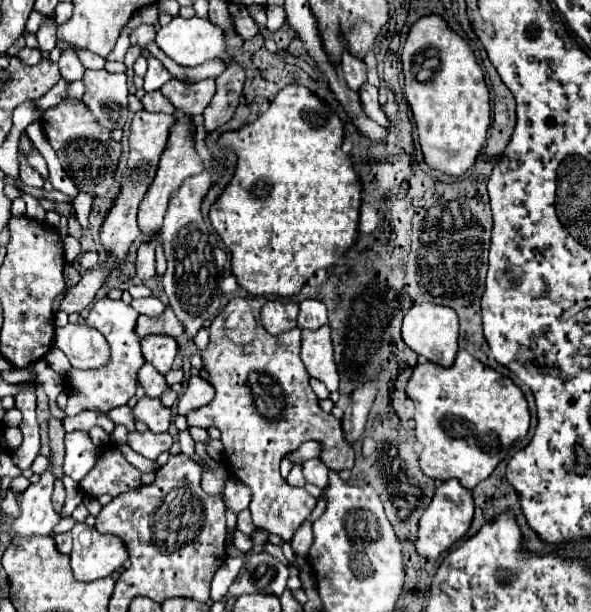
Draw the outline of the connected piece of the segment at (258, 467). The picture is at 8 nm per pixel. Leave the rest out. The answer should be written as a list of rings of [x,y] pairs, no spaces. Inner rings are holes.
[[[232,298],[226,308],[212,320],[208,332],[210,332],[210,344],[204,350],[204,366],[210,372],[210,382],[216,388],[214,400],[188,414],[188,426],[210,428],[215,427],[222,432],[220,440],[224,444],[224,456],[232,468],[234,478],[238,478],[242,484],[246,484],[252,492],[250,500],[250,512],[252,522],[256,528],[264,528],[270,534],[278,534],[282,540],[292,540],[294,532],[300,528],[300,524],[312,514],[316,506],[316,498],[312,498],[304,488],[290,486],[278,470],[280,460],[294,452],[300,444],[308,440],[322,442],[322,454],[320,460],[330,470],[340,472],[344,469],[352,469],[355,463],[355,453],[344,440],[340,420],[336,420],[332,414],[326,414],[318,406],[318,396],[312,392],[308,380],[308,372],[300,360],[300,330],[290,330],[290,334],[268,334],[260,324],[260,308],[264,306],[264,298]]]

